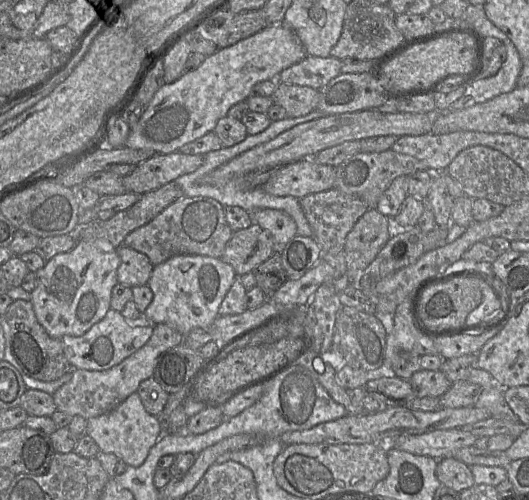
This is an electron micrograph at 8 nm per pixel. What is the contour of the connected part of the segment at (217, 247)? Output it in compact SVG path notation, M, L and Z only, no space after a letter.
M182 196L148 224L129 233L123 245L147 256L156 266L177 255L203 255L220 258L233 234L224 213L224 206L212 198Z

